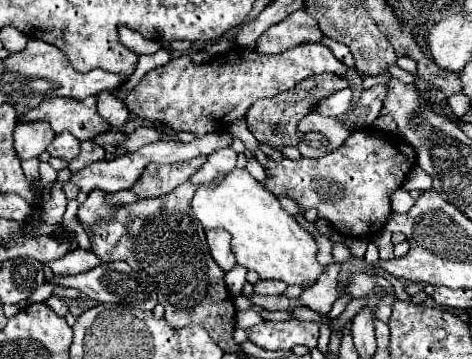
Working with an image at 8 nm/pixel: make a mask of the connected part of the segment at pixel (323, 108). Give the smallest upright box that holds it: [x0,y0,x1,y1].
[317,87,353,117]

